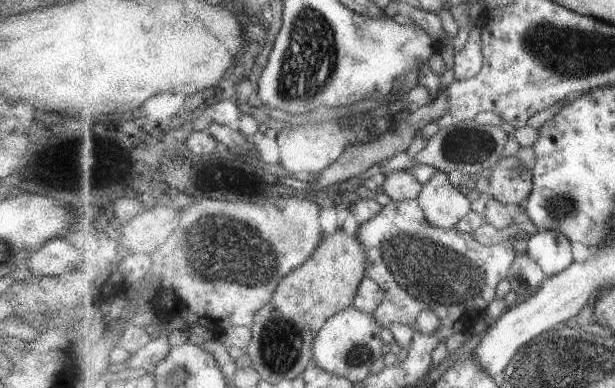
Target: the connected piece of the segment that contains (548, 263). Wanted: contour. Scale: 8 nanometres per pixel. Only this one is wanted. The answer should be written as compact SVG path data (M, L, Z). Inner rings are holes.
M541 229L527 239L525 254L535 260L550 278L574 263L571 243L566 235L558 231Z

